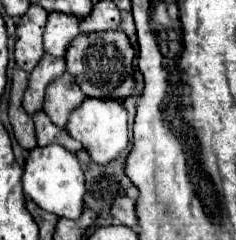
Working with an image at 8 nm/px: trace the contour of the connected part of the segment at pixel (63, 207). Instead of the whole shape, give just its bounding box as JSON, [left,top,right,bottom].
[23,142,85,220]

